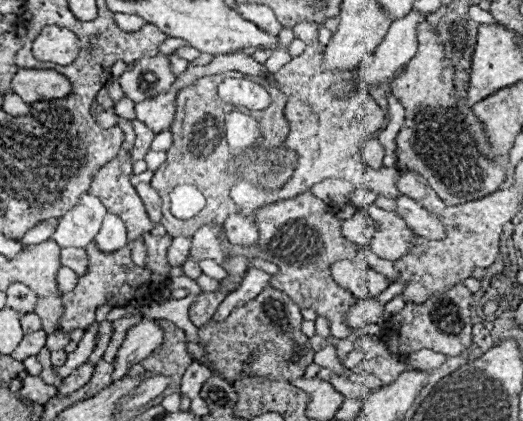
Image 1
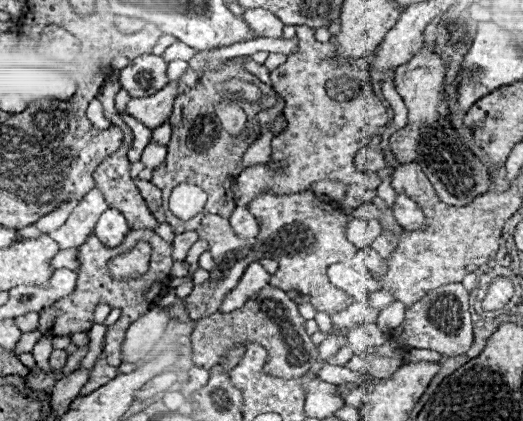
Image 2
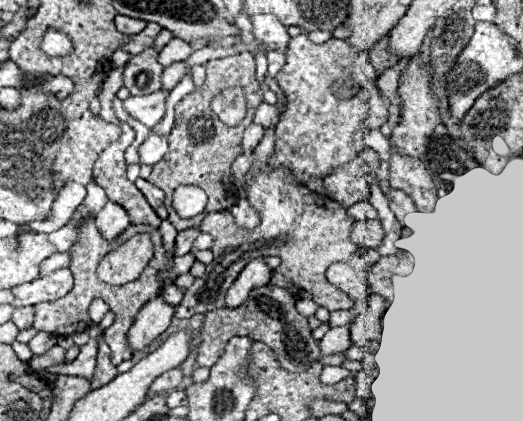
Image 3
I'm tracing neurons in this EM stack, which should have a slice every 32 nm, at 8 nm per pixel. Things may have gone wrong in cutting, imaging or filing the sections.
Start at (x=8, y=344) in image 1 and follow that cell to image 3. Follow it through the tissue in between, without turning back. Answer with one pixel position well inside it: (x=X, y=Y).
(x=7, y=333)

